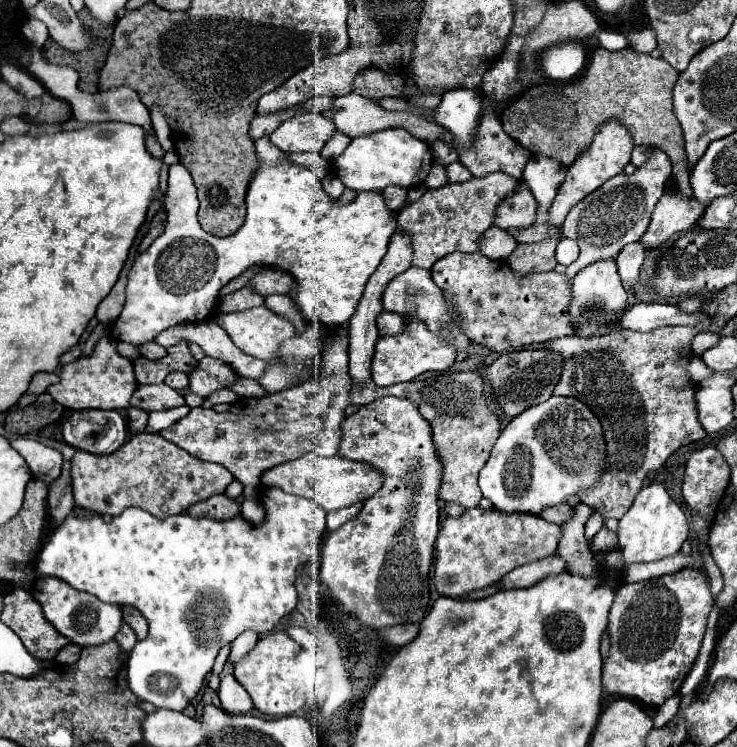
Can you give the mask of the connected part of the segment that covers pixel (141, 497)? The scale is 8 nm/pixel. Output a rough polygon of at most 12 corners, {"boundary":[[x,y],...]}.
{"boundary":[[162,435],[72,457],[76,507],[158,519],[232,483]]}

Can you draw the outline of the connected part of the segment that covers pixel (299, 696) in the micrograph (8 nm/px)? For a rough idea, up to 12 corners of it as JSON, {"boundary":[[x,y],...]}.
{"boundary":[[272,631],[236,663],[254,707],[284,717],[306,695],[290,667],[300,645]]}

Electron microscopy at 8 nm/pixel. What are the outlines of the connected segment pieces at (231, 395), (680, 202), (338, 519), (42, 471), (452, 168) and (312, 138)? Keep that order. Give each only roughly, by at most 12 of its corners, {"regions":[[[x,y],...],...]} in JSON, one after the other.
{"regions":[[[230,389],[210,397],[210,405],[234,403],[238,395]],[[680,191],[664,193],[640,239],[658,249],[692,231],[704,207]],[[360,505],[328,513],[328,531],[336,531],[354,519]],[[18,436],[12,447],[34,479],[60,477],[62,453],[37,439]],[[460,161],[446,167],[450,183],[472,179]],[[320,113],[284,121],[270,137],[284,153],[322,153],[334,123]]]}

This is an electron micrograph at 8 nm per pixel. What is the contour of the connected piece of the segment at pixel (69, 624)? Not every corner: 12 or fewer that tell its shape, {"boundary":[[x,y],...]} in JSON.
{"boundary":[[58,577],[30,593],[56,631],[80,647],[114,639],[118,605]]}

